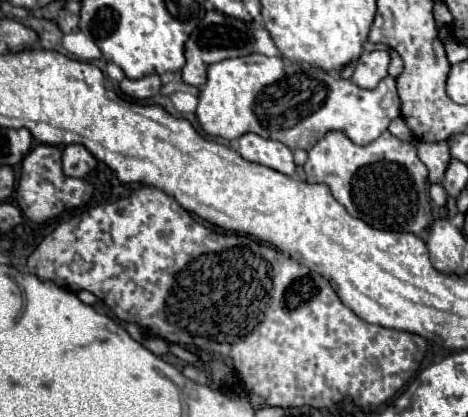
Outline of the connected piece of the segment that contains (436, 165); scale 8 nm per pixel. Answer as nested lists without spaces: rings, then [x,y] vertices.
[[[419,141],[417,151],[419,151],[421,161],[429,169],[429,183],[441,183],[443,181],[443,173],[447,169],[447,163],[451,159],[447,143],[445,141],[441,141],[441,143],[425,143],[425,141]]]

